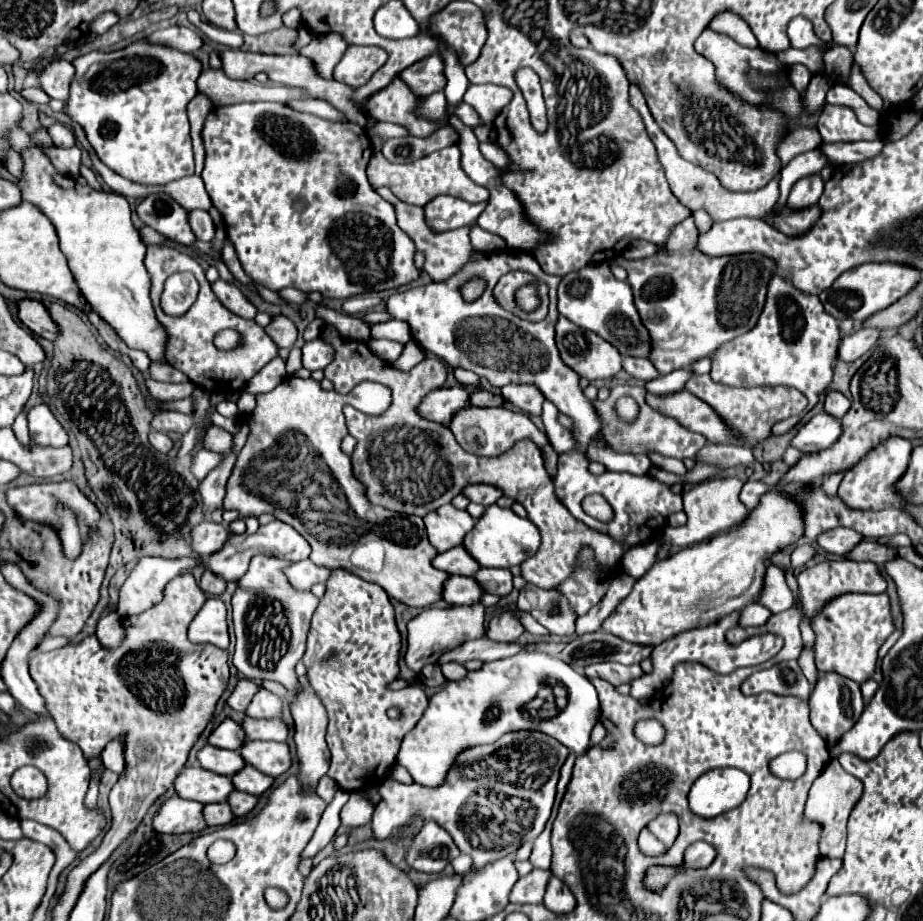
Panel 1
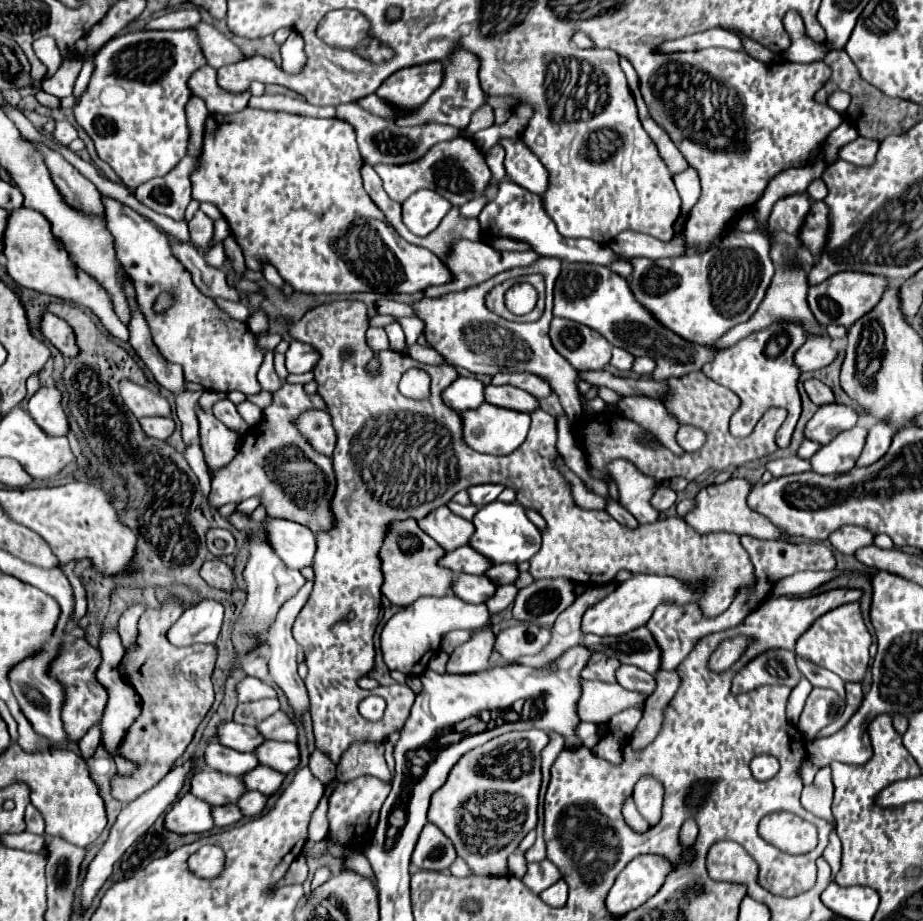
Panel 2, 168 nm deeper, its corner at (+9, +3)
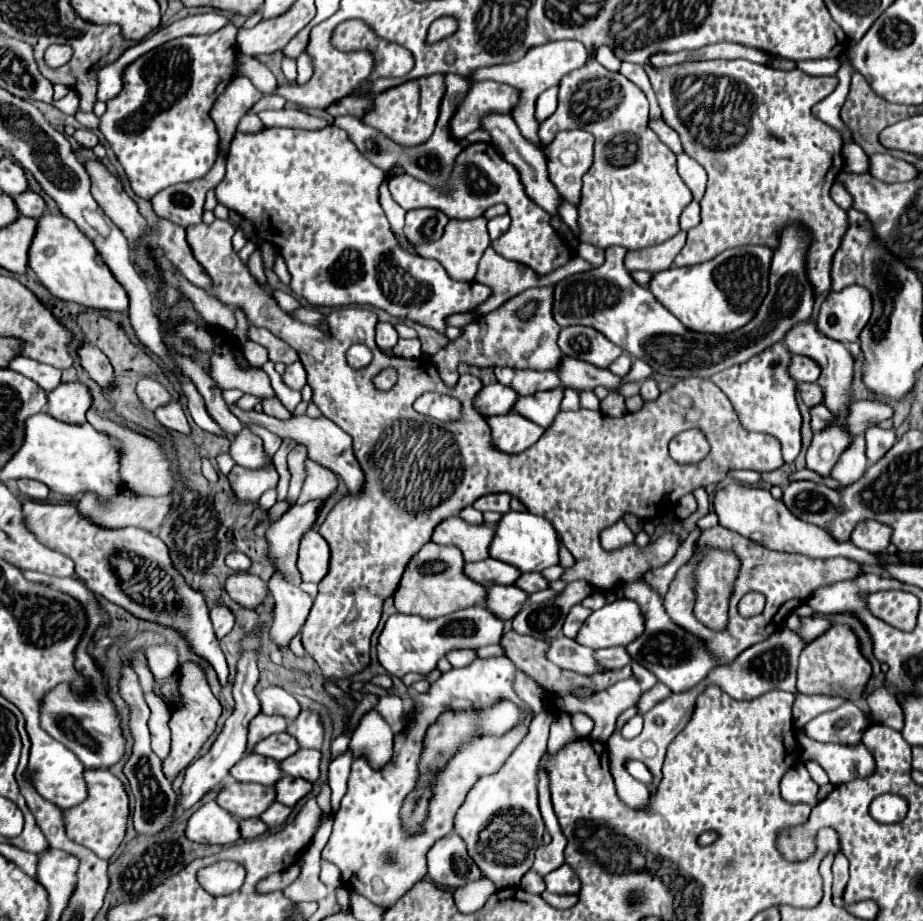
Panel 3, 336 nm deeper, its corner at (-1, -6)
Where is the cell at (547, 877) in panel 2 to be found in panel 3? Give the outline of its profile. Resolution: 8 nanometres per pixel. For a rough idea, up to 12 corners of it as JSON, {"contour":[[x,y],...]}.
{"contour":[[569,865],[543,877],[549,893],[579,893],[579,877]]}

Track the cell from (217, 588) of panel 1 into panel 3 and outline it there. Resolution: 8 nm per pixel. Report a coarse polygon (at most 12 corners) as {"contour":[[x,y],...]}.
{"contour":[[233,573],[225,591],[243,607],[257,607],[267,585],[251,573]]}

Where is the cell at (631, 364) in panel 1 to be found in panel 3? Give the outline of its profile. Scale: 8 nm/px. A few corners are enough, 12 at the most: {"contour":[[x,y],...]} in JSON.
{"contour":[[623,353],[613,367],[615,375],[625,377],[631,371],[633,359]]}

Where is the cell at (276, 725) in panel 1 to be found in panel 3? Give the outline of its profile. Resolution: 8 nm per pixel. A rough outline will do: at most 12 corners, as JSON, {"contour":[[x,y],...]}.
{"contour":[[301,711],[287,733],[299,747],[321,749],[319,715]]}

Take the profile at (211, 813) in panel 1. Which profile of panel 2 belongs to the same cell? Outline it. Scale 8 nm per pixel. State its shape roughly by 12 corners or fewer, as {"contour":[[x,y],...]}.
{"contour":[[237,804],[213,808],[217,828],[227,828],[243,820]]}

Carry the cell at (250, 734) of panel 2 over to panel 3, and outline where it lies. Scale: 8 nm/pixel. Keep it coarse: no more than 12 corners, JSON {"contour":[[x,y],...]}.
{"contour":[[289,733],[265,737],[253,753],[283,761],[299,745]]}

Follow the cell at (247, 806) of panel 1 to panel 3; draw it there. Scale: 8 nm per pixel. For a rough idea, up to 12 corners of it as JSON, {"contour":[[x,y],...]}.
{"contour":[[273,803],[263,811],[259,819],[273,827],[287,821],[291,809]]}

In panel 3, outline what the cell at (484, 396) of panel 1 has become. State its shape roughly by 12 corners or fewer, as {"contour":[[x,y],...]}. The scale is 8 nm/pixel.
{"contour":[[563,389],[519,397],[513,409],[547,429],[559,413]]}

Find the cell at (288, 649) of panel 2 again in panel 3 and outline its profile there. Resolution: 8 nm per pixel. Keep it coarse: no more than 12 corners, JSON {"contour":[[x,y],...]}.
{"contour":[[269,581],[275,617],[271,645],[289,649],[307,621],[313,597],[281,581]]}

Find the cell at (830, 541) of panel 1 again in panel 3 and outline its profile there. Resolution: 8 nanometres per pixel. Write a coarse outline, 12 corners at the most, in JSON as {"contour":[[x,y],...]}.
{"contour":[[863,521],[851,533],[851,543],[871,553],[889,547],[889,525]]}

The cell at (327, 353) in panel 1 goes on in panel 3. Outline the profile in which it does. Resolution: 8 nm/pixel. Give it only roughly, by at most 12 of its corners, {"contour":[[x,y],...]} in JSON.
{"contour":[[303,363],[289,365],[283,381],[291,389],[303,389],[307,385],[307,371]]}

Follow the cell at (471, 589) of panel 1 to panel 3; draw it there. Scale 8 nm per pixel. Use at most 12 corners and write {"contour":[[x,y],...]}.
{"contour":[[515,585],[487,589],[487,609],[499,619],[515,617],[527,593]]}

